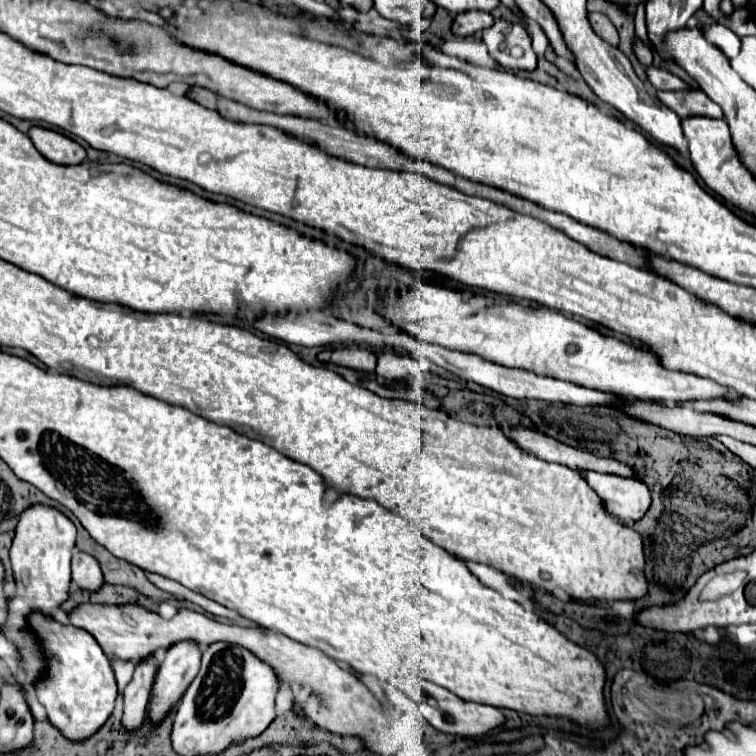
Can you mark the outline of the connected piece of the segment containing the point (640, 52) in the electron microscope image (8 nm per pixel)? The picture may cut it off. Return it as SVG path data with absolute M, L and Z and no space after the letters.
M638 36L634 38L632 48L634 48L634 54L636 54L636 58L638 58L640 64L644 64L644 66L652 66L652 64L654 64L654 52L652 52L650 46L644 44Z

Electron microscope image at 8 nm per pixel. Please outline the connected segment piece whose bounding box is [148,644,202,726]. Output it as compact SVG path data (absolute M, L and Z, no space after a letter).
M176 644L176 648L168 648L168 652L160 656L148 702L148 718L152 726L168 718L172 708L178 706L176 702L196 678L200 656L202 650L196 648L196 644Z

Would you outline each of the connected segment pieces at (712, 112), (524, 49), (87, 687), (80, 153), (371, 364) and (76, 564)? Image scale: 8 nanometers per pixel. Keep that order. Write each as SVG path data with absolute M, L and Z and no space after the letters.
M658 90L658 100L668 106L678 118L690 116L708 116L708 118L722 118L720 106L712 102L702 90Z
M496 20L494 26L482 30L482 42L488 46L490 56L502 68L528 72L536 68L536 54L522 24Z
M32 614L30 624L36 630L40 644L44 646L46 658L50 660L46 678L36 682L36 696L46 708L50 724L66 740L84 742L106 724L114 710L118 686L110 660L88 632L82 632L74 626L62 626L56 620L44 618L40 614Z
M40 126L30 128L28 132L30 140L34 142L36 150L50 162L70 166L70 164L82 164L86 160L86 152L80 144L66 138L64 134L58 134L54 130L46 130Z
M358 346L324 350L318 354L318 360L348 366L348 368L362 370L362 372L374 372L374 368L376 368L376 354L368 348L358 348Z
M74 552L72 556L72 582L76 582L82 590L98 592L104 584L100 564L92 560L92 556L84 552Z

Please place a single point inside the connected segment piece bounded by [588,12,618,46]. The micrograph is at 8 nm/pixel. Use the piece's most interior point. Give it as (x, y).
(600, 24)

